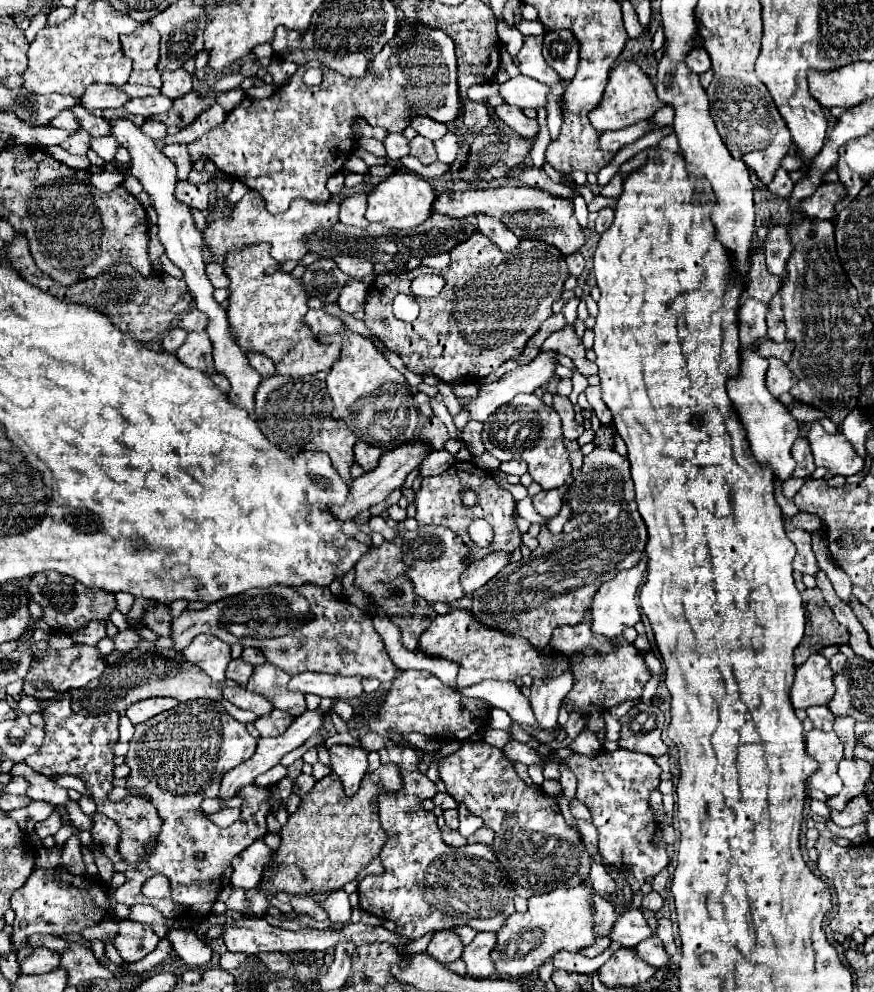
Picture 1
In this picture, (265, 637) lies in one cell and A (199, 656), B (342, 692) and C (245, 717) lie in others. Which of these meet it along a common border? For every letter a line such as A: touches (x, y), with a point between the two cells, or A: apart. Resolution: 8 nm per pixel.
A: touches (206, 633)
B: touches (328, 673)
C: apart

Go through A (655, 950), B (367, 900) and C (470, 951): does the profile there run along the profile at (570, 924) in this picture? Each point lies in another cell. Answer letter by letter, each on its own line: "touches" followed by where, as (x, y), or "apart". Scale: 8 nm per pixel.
A: apart
B: touches (506, 921)
C: touches (492, 953)

